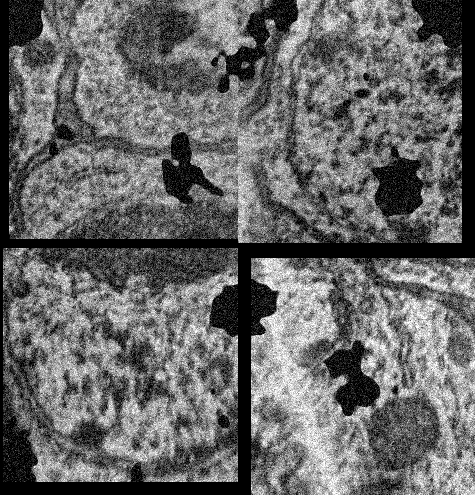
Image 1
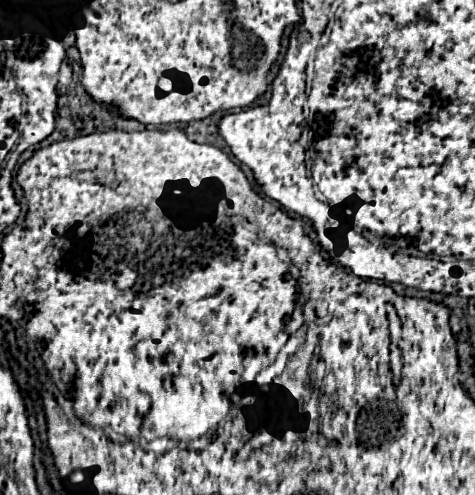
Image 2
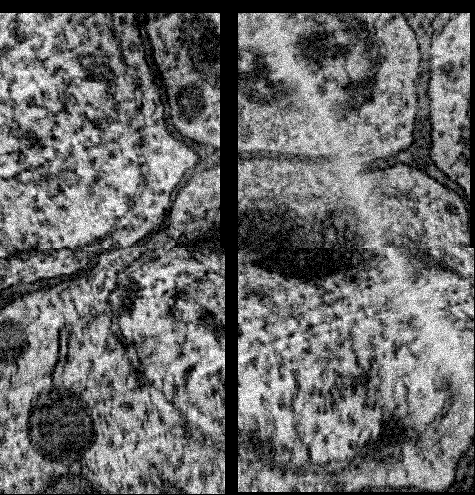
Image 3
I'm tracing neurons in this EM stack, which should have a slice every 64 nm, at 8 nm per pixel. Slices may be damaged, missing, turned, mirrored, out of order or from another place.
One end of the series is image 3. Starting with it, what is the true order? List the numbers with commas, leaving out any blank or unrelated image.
3, 1, 2

